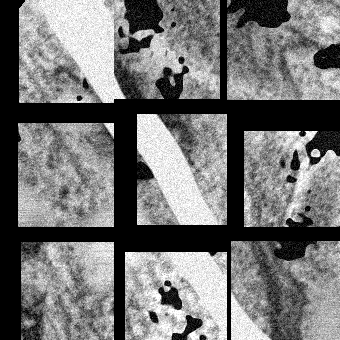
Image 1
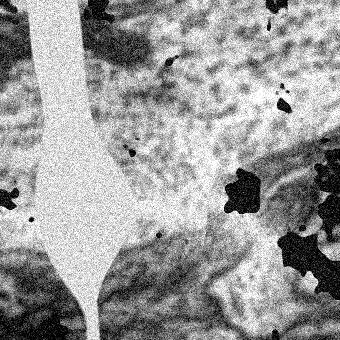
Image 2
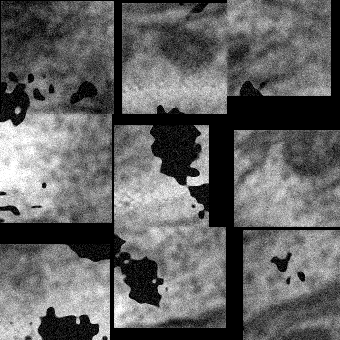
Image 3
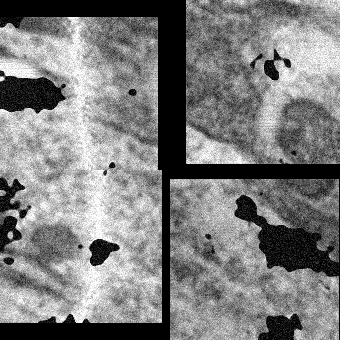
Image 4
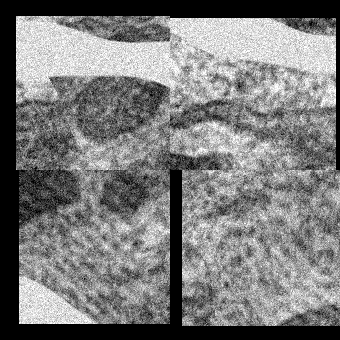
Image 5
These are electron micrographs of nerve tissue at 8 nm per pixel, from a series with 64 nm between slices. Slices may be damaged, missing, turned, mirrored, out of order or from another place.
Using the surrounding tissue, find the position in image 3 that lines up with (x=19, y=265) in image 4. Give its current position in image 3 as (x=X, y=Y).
(x=157, y=18)

